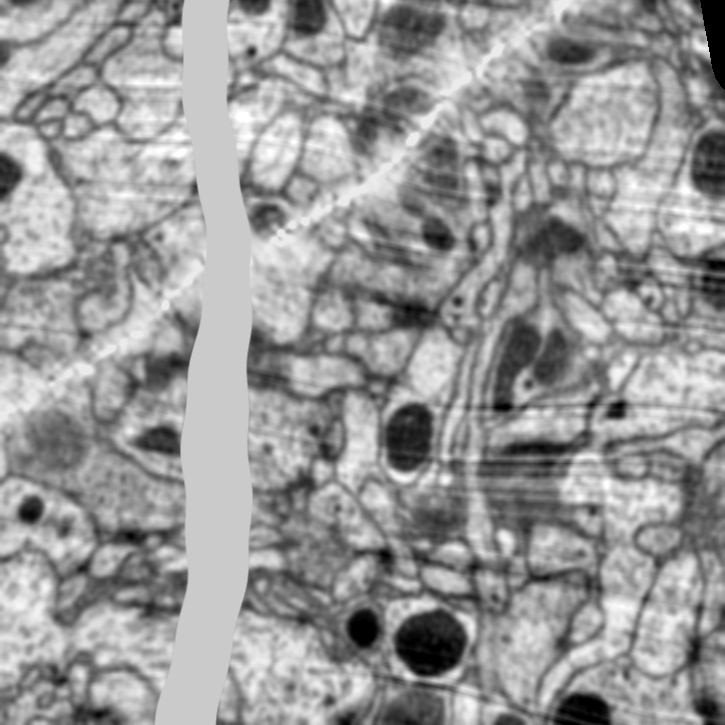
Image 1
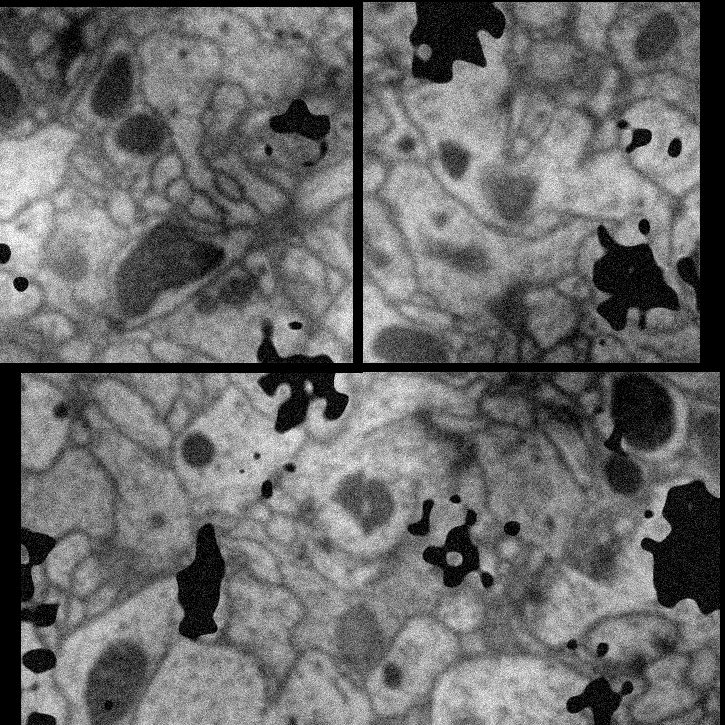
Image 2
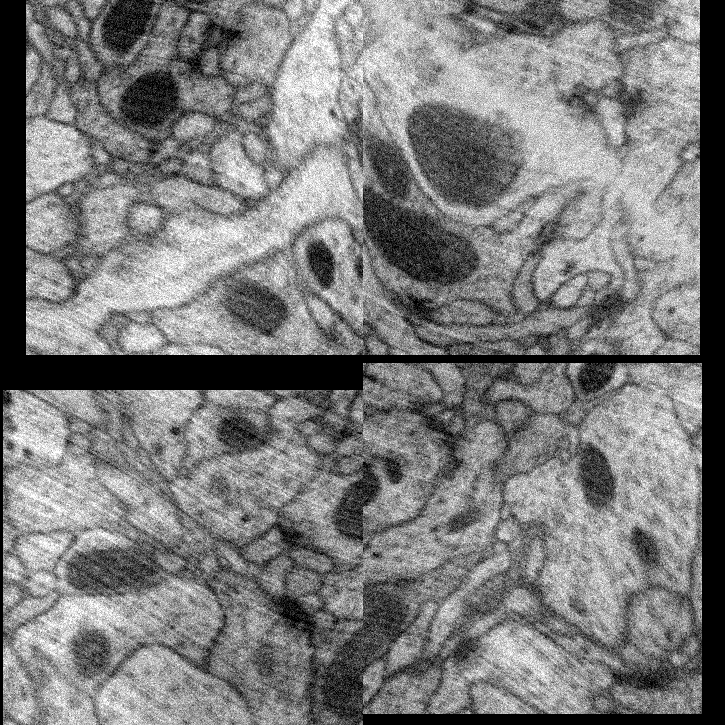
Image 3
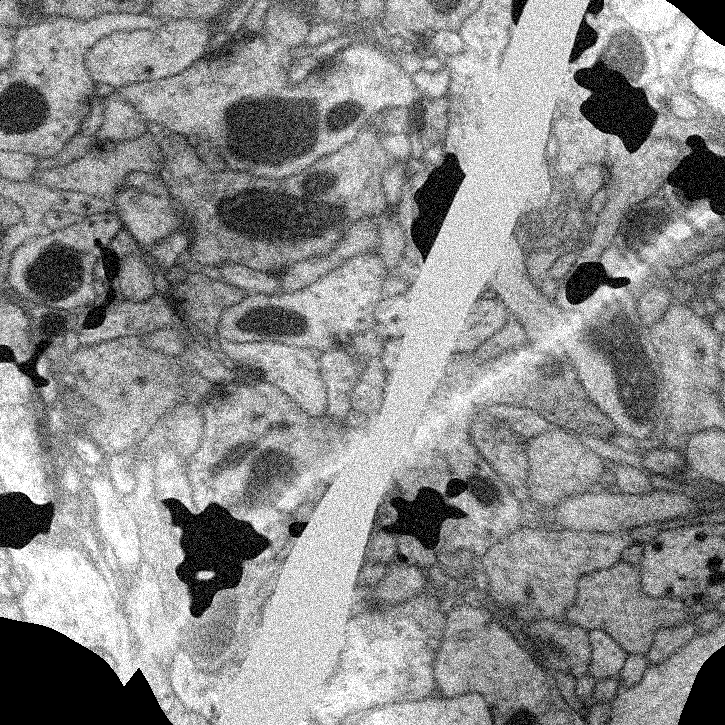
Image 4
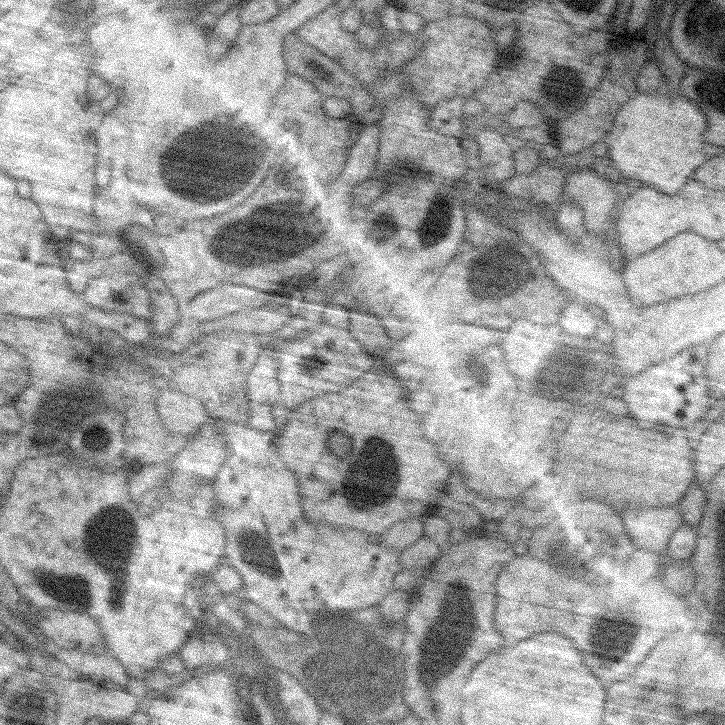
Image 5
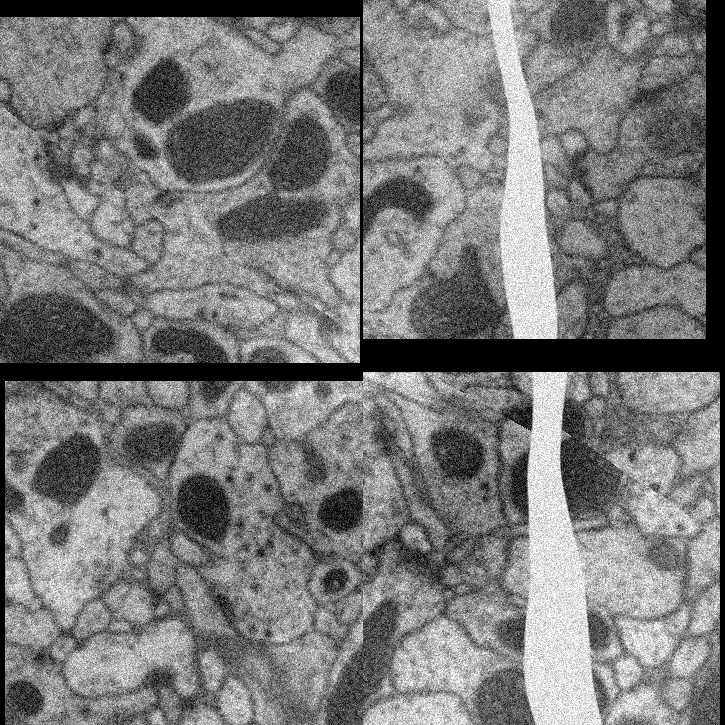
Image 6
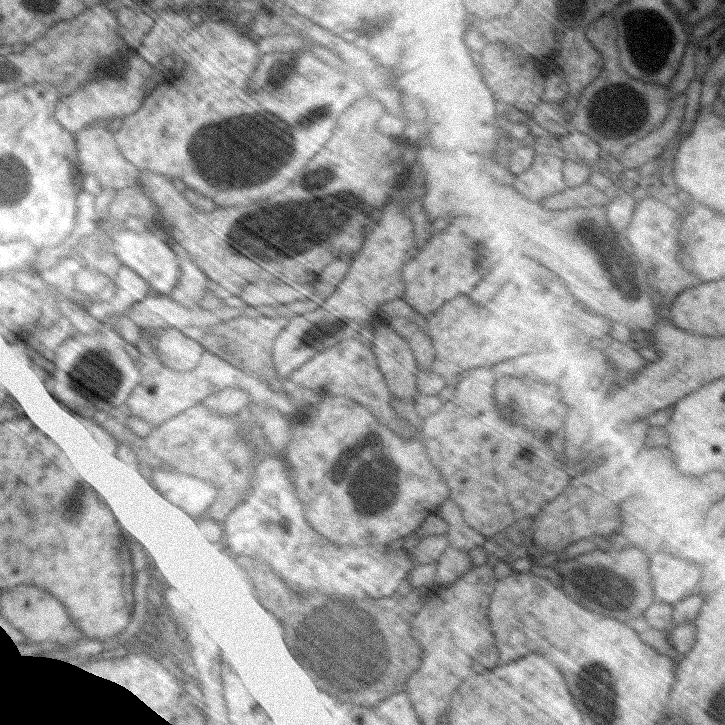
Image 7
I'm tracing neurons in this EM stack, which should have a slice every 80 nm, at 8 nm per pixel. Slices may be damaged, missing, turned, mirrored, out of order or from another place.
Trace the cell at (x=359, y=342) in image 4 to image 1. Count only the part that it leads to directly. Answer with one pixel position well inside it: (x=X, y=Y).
(x=387, y=354)

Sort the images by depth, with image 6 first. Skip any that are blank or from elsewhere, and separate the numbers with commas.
6, 5, 3, 7, 4, 2, 1

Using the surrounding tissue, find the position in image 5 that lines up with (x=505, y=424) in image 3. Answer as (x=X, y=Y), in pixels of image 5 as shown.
(x=220, y=461)

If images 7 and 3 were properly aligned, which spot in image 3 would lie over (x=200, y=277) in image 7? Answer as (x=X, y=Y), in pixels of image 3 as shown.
(x=508, y=294)

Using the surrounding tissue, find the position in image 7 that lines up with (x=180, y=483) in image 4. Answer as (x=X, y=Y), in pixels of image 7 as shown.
(x=294, y=528)

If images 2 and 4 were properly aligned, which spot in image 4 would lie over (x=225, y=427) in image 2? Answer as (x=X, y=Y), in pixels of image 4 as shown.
(x=459, y=450)

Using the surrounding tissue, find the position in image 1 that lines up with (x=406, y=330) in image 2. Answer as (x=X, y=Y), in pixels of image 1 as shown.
(x=427, y=431)

